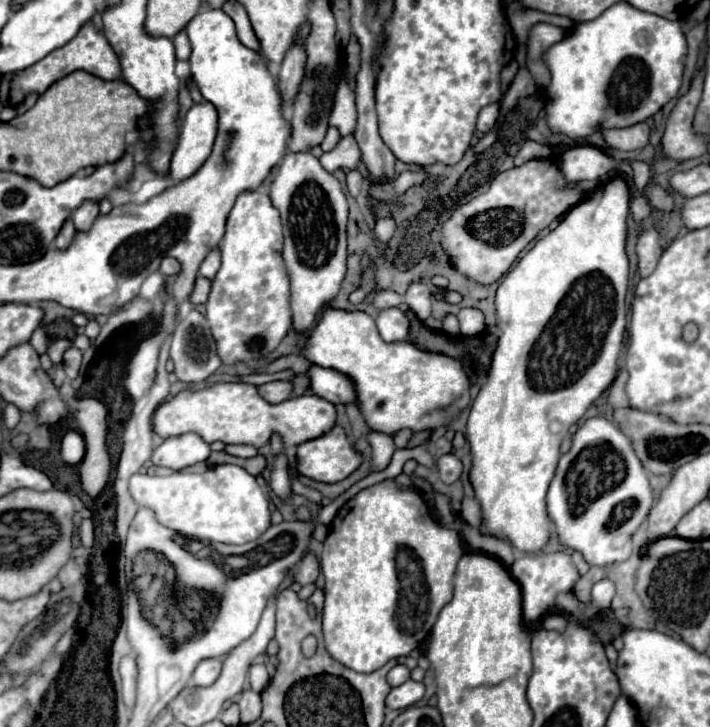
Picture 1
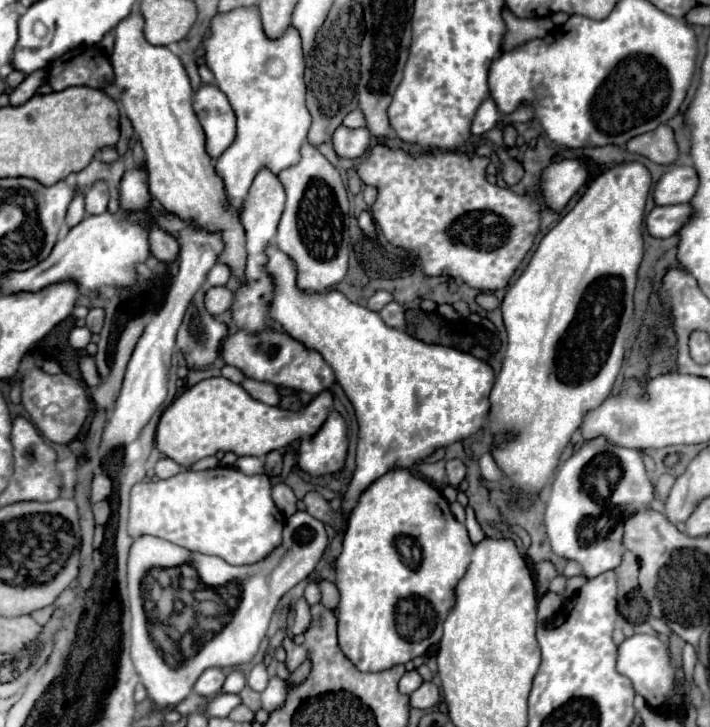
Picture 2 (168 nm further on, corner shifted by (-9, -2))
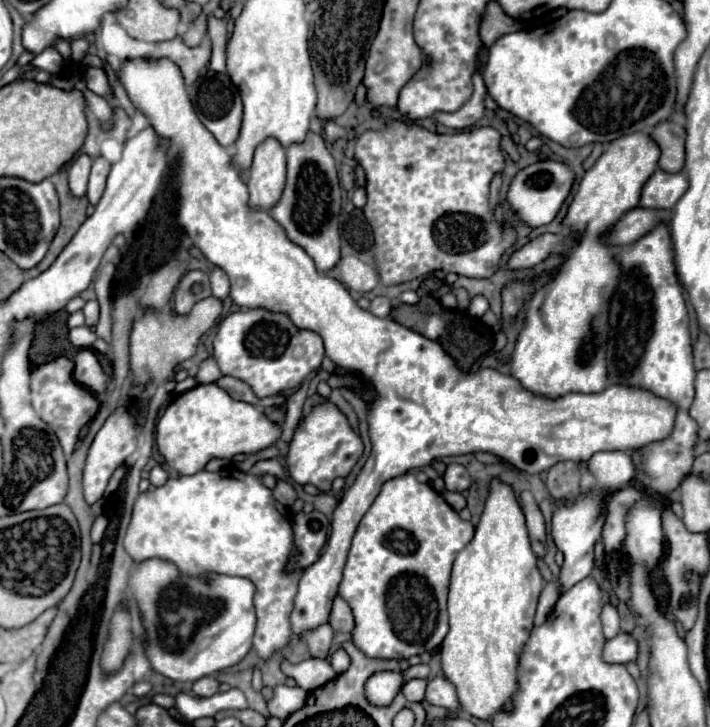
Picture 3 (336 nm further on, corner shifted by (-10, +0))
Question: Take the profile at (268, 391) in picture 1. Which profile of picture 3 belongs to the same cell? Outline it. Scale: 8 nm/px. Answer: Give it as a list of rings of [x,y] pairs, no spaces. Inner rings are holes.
[[[222,376],[216,384],[220,388],[224,388],[236,400],[242,400],[242,402],[248,402],[248,404],[254,404],[254,406],[260,402],[260,398],[252,392],[252,388],[248,384],[244,384],[244,380],[238,380],[238,378],[232,378],[232,376]]]

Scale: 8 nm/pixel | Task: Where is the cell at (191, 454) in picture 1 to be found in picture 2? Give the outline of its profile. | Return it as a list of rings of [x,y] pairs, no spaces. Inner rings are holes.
[[[161,458],[157,464],[155,464],[155,474],[157,478],[171,478],[175,476],[177,472],[181,472],[181,466],[169,458]]]

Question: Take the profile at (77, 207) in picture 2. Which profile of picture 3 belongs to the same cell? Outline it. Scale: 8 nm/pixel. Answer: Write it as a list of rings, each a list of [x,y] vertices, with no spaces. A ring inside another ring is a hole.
[[[78,154],[70,164],[68,164],[68,176],[70,176],[70,192],[80,198],[86,196],[88,188],[88,176],[90,176],[90,164],[92,160],[86,154]]]

